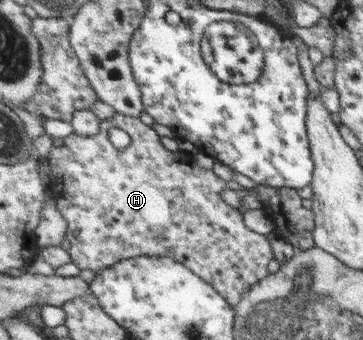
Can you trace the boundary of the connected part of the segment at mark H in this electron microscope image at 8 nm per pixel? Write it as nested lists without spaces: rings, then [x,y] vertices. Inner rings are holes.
[[[116,112],[113,117],[100,122],[100,129],[94,136],[82,135],[79,131],[74,134],[70,134],[66,139],[56,142],[51,148],[48,156],[51,162],[51,169],[53,172],[53,180],[51,184],[51,194],[57,201],[57,209],[65,216],[68,221],[67,230],[67,246],[69,253],[72,255],[72,260],[76,266],[80,269],[93,269],[101,270],[103,268],[112,266],[118,261],[124,259],[131,259],[139,256],[158,256],[158,257],[170,257],[177,261],[182,261],[190,270],[201,276],[208,284],[211,284],[218,293],[222,293],[222,296],[226,297],[231,305],[238,304],[244,295],[254,287],[254,285],[264,280],[269,272],[269,264],[274,258],[274,252],[272,252],[272,244],[266,235],[257,234],[246,228],[244,224],[243,212],[238,211],[237,208],[233,208],[230,204],[226,204],[220,196],[222,190],[226,190],[226,181],[222,180],[220,176],[216,176],[212,169],[202,168],[198,166],[194,157],[180,151],[166,150],[160,142],[160,136],[156,134],[156,130],[151,128],[141,117],[128,116],[122,113]],[[112,128],[120,128],[124,130],[129,136],[131,143],[123,150],[118,150],[112,142],[110,142],[110,130]]]

